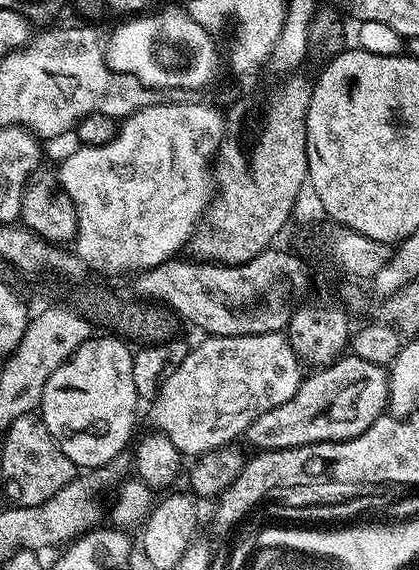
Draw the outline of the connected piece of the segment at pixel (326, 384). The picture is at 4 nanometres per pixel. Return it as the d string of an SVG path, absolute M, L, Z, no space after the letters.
M342 355L332 365L310 372L291 399L259 415L245 429L243 441L250 445L250 450L263 453L324 441L346 441L363 435L375 419L383 416L388 404L389 375L386 366Z

